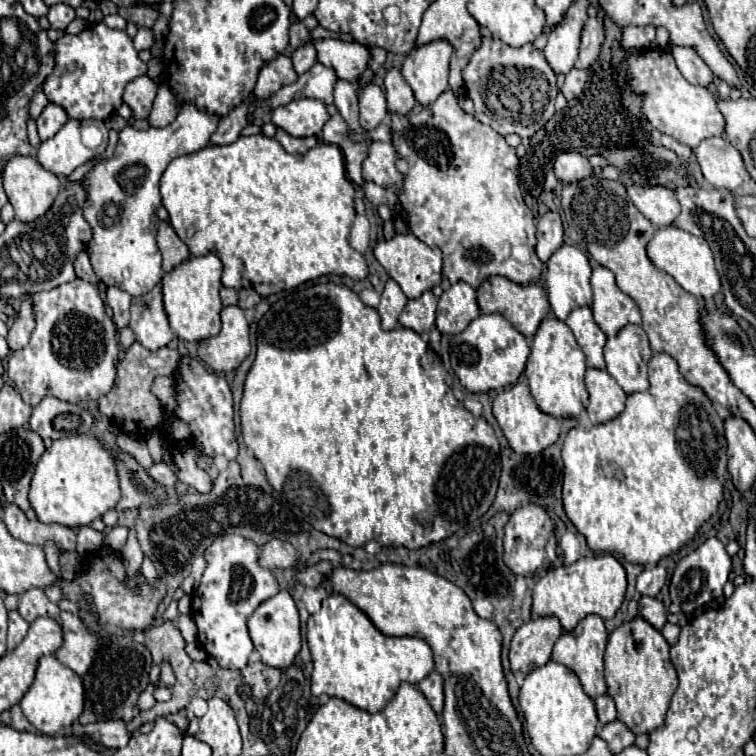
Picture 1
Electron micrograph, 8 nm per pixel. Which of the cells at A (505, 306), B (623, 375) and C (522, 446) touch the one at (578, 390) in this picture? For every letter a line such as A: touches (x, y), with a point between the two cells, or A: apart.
A: touches (539, 326)
B: apart
C: touches (537, 404)

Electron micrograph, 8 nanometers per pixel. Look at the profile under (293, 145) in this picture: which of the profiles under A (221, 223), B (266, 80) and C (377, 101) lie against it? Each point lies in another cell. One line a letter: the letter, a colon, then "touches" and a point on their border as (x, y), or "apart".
A: touches (294, 153)
B: apart
C: apart

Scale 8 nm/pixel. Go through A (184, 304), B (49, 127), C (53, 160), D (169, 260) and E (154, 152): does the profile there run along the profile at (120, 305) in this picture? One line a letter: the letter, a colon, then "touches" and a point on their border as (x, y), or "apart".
A: apart
B: apart
C: apart
D: apart
E: touches (121, 289)

